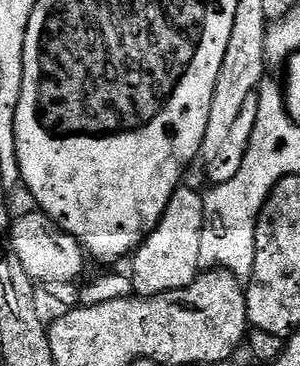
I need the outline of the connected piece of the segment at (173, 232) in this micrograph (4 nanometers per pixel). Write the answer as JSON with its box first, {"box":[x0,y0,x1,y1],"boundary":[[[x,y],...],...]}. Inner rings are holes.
{"box":[131,185,204,298],"boundary":[[[181,185],[170,197],[158,225],[131,256],[133,292],[139,298],[154,297],[158,293],[170,293],[174,289],[186,289],[201,274],[200,249],[204,224],[204,195],[194,188]]]}

